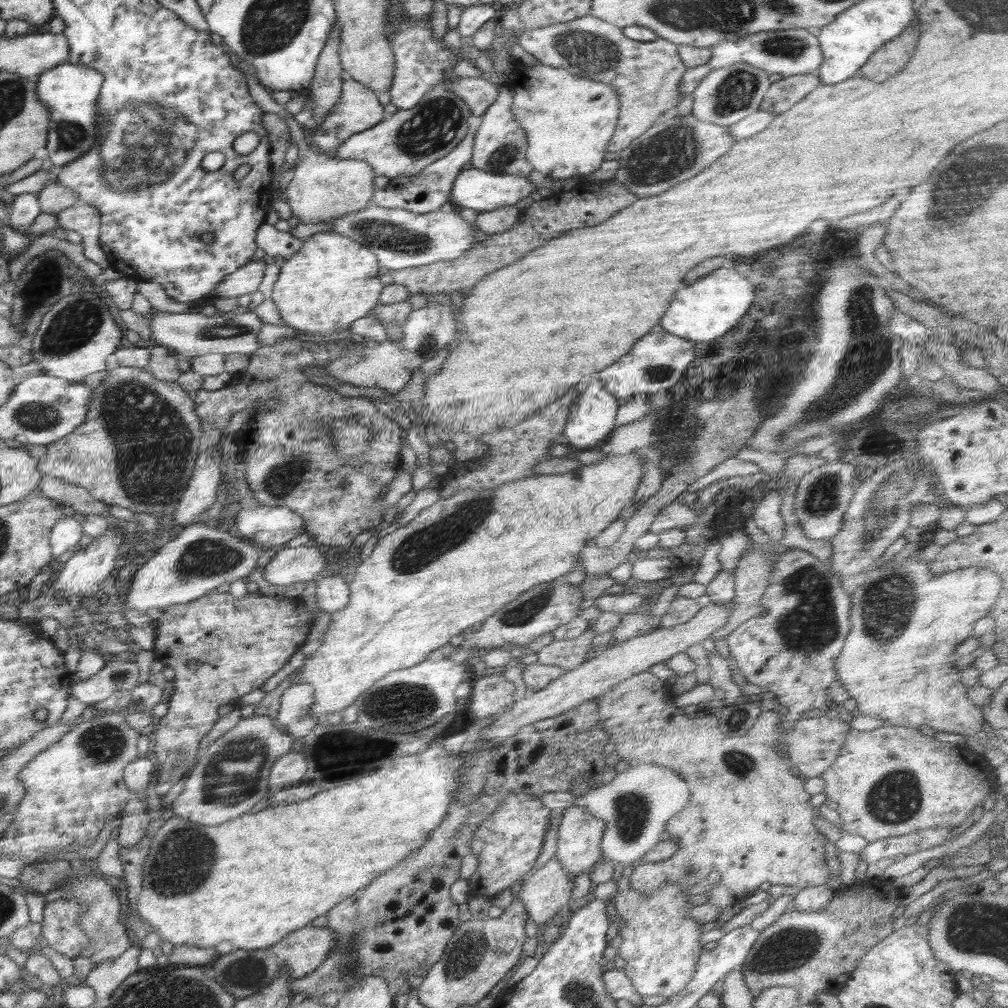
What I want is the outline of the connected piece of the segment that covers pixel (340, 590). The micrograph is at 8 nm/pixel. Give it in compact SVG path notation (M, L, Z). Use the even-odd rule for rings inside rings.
M344 573L336 576L322 578L316 585L316 604L323 610L323 615L333 614L343 610L349 601L349 585L346 583Z

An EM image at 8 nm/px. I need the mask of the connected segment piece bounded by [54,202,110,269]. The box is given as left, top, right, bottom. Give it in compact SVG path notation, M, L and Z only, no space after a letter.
M75 203L71 208L54 215L60 227L73 230L82 235L84 250L82 254L105 269L110 266L106 254L99 243L101 215L92 204Z

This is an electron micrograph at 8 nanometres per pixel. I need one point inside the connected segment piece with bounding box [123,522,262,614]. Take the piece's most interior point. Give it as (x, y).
(200, 559)

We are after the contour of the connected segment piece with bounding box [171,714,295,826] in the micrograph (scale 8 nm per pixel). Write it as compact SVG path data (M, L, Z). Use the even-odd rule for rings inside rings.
M254 714L243 718L204 750L171 810L175 816L206 826L216 826L246 814L268 794L268 776L272 765L292 750L294 740L295 737L288 731L277 729L270 716Z

